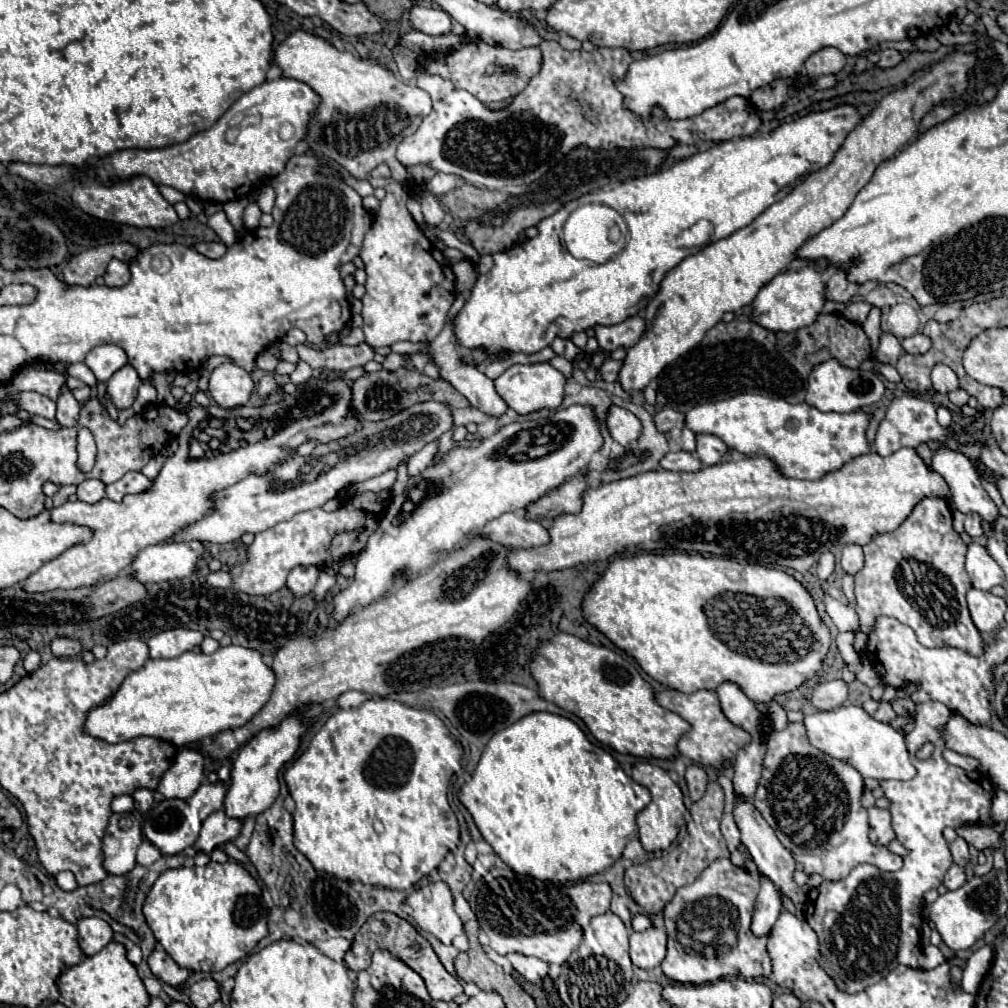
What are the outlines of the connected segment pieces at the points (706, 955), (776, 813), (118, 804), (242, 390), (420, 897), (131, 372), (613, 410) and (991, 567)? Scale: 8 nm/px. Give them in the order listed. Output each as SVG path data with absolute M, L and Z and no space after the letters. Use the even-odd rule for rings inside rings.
M729 859L713 861L695 883L679 889L663 909L667 925L667 957L661 969L667 979L701 985L725 975L743 975L747 979L767 977L771 973L765 949L767 937L755 937L749 929L759 879L745 869L735 867Z
M789 723L785 731L773 731L769 735L769 747L763 759L763 777L759 781L753 805L771 825L777 839L793 853L795 861L803 865L807 875L819 873L829 881L839 881L849 875L849 871L861 863L871 863L881 871L897 871L903 861L899 855L889 853L887 847L875 847L867 833L867 809L861 805L863 777L847 763L837 761L819 749L815 749L805 735L803 723Z
M131 795L115 797L113 803L111 803L111 809L113 809L113 813L125 813L125 811L131 811L131 809L133 809L133 797L131 797Z
M233 363L217 365L209 375L209 395L225 409L247 405L253 391L251 375Z
M437 881L415 889L407 897L407 905L413 909L411 917L415 923L445 945L451 945L451 941L463 933L463 923L453 909L453 895L447 883Z
M127 363L127 367L121 367L115 371L115 375L107 381L107 393L111 395L117 409L129 409L137 397L137 389L143 381L139 379L135 367Z
M611 405L609 413L607 413L607 429L617 443L627 447L631 441L639 439L641 421L631 411L627 411L619 405Z
M971 541L969 547L967 547L965 569L967 569L967 573L969 573L975 589L989 591L991 587L1003 585L1003 581L1005 581L1003 569L987 553L987 549L981 543L977 543L977 541Z

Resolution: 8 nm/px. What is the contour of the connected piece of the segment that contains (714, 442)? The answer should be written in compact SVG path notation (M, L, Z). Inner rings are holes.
M697 435L697 457L705 465L717 465L727 455L727 445L715 435Z

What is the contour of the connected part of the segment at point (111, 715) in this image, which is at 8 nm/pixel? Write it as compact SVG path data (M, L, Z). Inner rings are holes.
M227 645L227 647L219 647L215 653L211 655L205 655L205 653L193 653L193 651L187 651L183 653L181 657L175 657L175 659L149 659L139 671L133 671L119 687L117 693L113 693L105 705L101 707L95 707L89 711L87 715L87 721L85 721L85 731L93 737L99 737L99 739L105 739L107 743L121 743L121 741L129 741L129 739L135 739L139 735L151 735L151 737L157 737L157 739L165 739L177 747L183 747L183 745L189 745L189 743L197 743L197 741L203 741L207 737L213 737L221 731L227 731L227 729L237 729L237 727L243 727L247 725L253 715L257 715L263 705L269 701L271 697L271 691L275 687L275 673L269 665L265 665L263 661L263 655L257 651L257 649L247 649L247 647L239 647L239 645Z

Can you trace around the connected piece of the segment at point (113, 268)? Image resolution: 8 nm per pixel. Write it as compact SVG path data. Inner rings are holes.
M113 259L107 265L107 271L105 271L103 279L105 279L105 285L109 285L109 287L121 287L131 279L131 273L129 273L129 267L123 261Z

